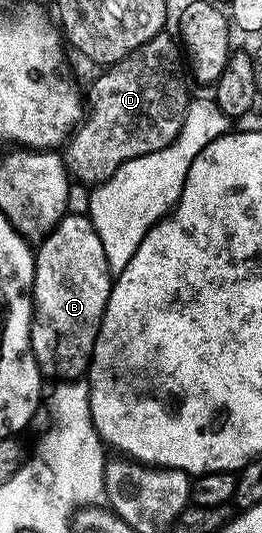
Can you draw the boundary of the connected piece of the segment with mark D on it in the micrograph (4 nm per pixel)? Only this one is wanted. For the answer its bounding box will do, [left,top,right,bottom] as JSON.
[65,32,189,184]

